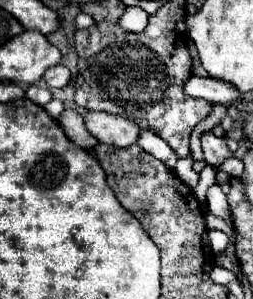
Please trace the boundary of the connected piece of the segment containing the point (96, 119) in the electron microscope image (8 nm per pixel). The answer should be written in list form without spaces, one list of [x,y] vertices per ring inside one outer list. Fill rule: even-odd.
[[[87,113],[85,125],[99,143],[113,147],[129,147],[139,137],[139,125],[135,121],[111,113]]]

